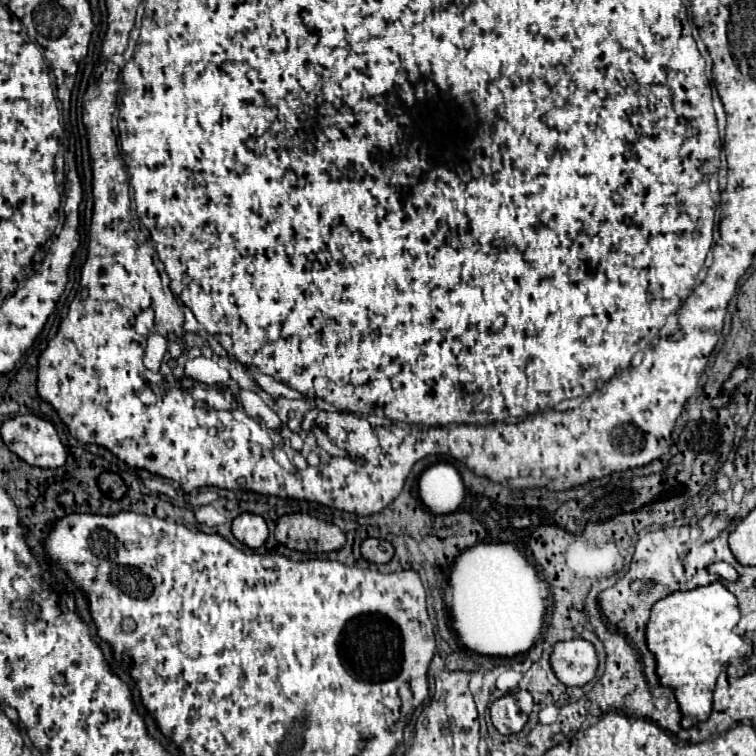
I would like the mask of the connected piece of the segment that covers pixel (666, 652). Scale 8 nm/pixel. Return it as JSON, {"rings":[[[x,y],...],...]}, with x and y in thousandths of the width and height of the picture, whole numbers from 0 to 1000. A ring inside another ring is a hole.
{"rings":[[[955,769],[915,782],[894,782],[865,798],[854,829],[854,851],[868,866],[873,903],[894,914],[894,927],[902,940],[902,962],[915,962],[939,948],[942,917],[955,880],[963,880],[968,872],[984,872],[995,864],[995,851],[987,851],[971,835],[976,819],[976,795]]]}

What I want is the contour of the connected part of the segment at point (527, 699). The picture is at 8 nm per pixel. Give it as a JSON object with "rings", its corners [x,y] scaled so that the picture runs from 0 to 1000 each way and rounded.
{"rings":[[[698,914],[669,917],[659,927],[653,927],[648,935],[651,959],[664,972],[685,970],[696,959],[698,946],[704,943],[704,935],[706,935],[706,927]]]}

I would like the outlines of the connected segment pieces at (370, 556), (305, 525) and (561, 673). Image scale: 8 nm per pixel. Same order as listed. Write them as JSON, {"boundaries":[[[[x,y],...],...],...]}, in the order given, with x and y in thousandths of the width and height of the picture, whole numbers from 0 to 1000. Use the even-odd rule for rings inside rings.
{"boundaries":[[[[497,710],[481,713],[479,721],[476,721],[476,729],[479,729],[481,739],[487,739],[489,745],[497,745],[497,747],[513,745],[519,739],[519,734],[521,734],[521,724],[513,716],[497,713]]],[[[407,679],[373,681],[365,692],[362,708],[378,724],[402,731],[444,729],[458,718],[458,708],[450,697],[423,689]]],[[[775,845],[738,848],[728,866],[733,893],[751,909],[770,909],[786,898],[791,866],[786,851]]]]}

